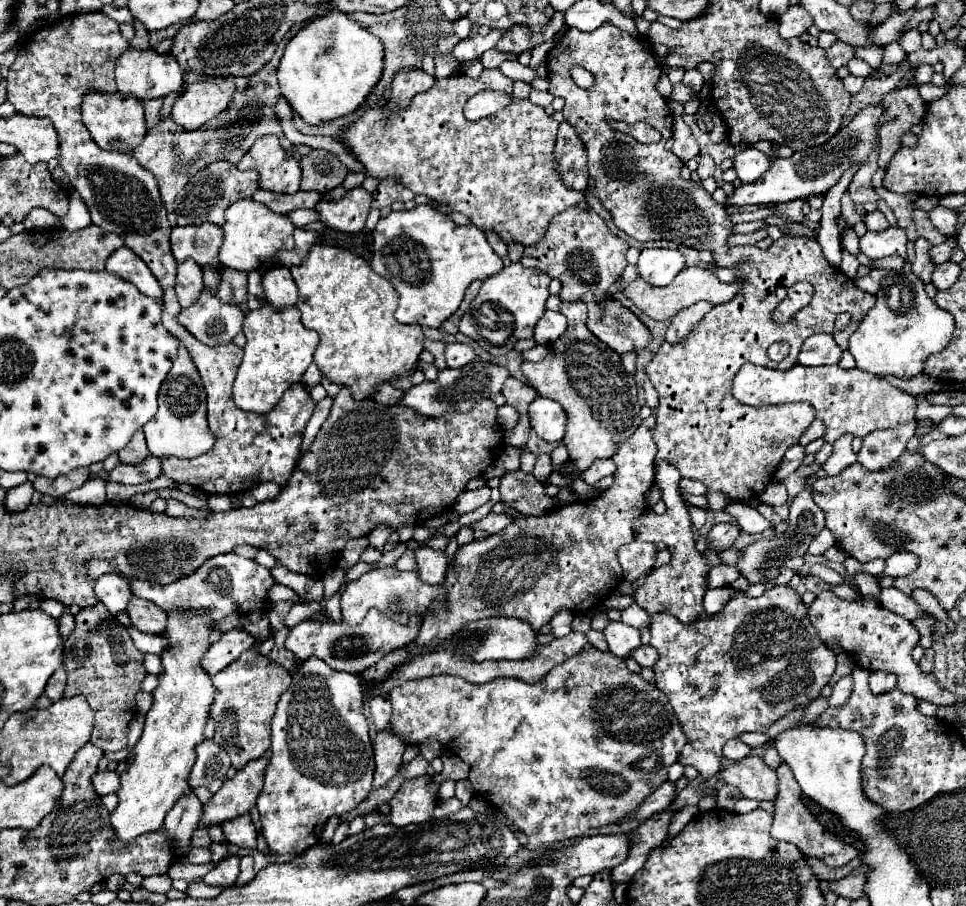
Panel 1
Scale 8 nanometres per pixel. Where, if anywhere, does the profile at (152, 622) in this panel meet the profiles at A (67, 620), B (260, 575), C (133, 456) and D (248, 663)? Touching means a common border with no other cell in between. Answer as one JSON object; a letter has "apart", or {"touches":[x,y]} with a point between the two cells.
{"A":"apart","B":{"touches":[152,602]},"C":"apart","D":"apart"}

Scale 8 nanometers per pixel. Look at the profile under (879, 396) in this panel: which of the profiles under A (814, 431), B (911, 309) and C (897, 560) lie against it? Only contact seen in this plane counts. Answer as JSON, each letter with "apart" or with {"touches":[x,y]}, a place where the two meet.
{"A":{"touches":[823,425]},"B":{"touches":[866,371]},"C":"apart"}

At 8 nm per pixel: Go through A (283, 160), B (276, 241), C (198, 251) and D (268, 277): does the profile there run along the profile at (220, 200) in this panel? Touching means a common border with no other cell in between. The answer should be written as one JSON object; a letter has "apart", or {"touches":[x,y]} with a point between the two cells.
{"A":{"touches":[250,169]},"B":{"touches":[230,205]},"C":{"touches":[200,224]},"D":"apart"}

